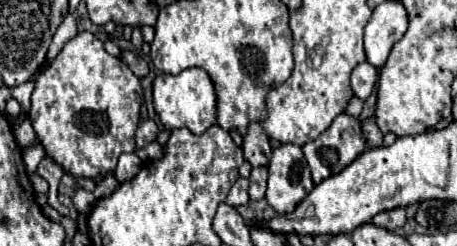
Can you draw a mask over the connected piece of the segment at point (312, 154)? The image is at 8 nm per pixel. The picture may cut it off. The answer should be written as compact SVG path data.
M341 113L339 117L335 117L335 121L331 123L331 127L327 127L315 141L309 141L301 149L303 149L305 159L309 163L313 183L317 185L323 179L327 179L327 177L331 177L335 173L341 173L347 165L351 165L351 161L355 161L367 149L367 143L365 143L359 119L355 119L353 115Z

